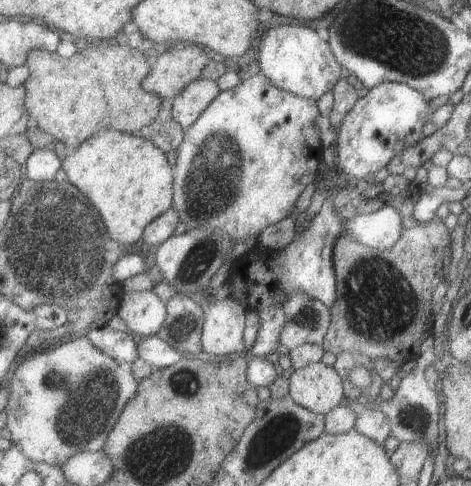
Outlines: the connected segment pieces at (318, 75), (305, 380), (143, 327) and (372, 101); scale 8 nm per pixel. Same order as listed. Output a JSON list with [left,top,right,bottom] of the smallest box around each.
[[258,24,342,100],[290,362,348,414],[119,290,168,337],[335,81,433,179]]

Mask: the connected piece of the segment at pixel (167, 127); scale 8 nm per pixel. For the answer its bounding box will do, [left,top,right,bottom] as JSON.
[140,99,185,152]

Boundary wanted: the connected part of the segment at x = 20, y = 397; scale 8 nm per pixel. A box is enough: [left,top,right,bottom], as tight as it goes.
[5,336,140,468]

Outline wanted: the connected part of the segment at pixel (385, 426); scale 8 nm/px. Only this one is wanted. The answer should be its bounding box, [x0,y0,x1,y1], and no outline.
[348,400,392,446]

